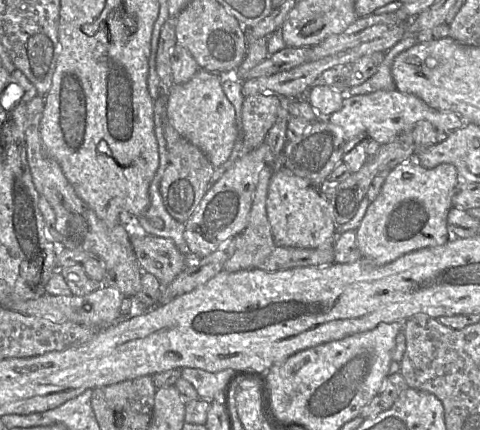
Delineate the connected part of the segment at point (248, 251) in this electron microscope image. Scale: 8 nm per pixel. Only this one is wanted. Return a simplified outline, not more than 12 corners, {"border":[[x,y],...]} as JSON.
{"border":[[273,170],[259,173],[228,272],[258,268],[276,247],[266,213]]}

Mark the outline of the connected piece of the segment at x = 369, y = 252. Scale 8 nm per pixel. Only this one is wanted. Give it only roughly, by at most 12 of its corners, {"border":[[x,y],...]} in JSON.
{"border":[[395,166],[356,229],[381,266],[450,241],[457,170]]}

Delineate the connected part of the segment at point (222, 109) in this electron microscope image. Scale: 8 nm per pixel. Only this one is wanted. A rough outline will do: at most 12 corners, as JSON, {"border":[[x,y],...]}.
{"border":[[220,74],[173,85],[167,121],[215,168],[239,137]]}

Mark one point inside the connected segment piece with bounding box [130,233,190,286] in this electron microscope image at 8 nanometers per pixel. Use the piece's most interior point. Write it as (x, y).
(159, 256)

